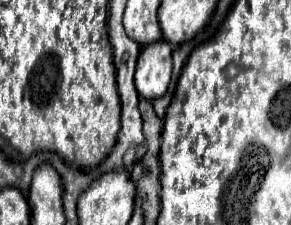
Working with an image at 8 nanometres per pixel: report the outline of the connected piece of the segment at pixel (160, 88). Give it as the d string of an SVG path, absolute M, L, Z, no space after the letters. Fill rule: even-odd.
M158 40L140 50L136 62L134 84L142 98L156 100L162 98L168 90L172 74L172 44Z

